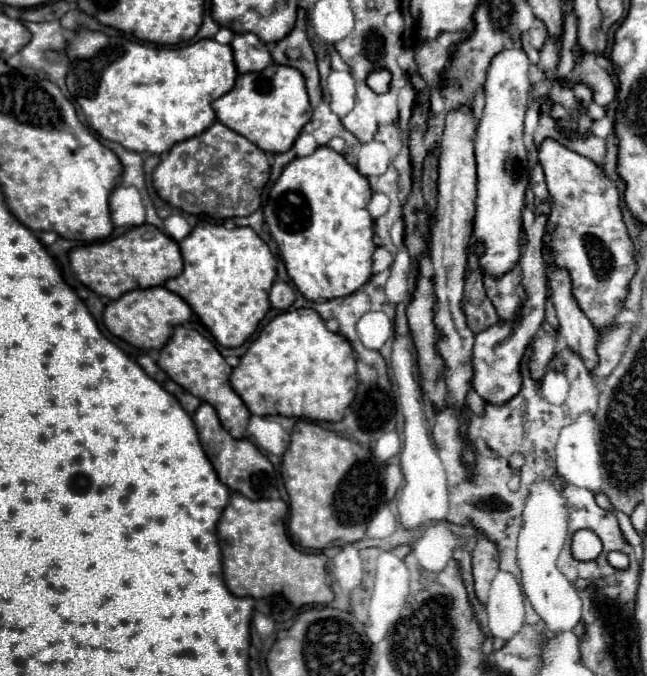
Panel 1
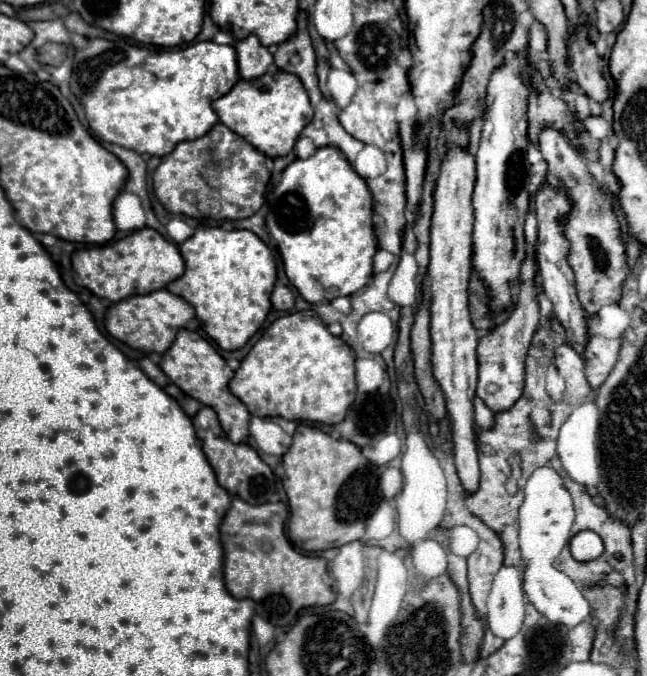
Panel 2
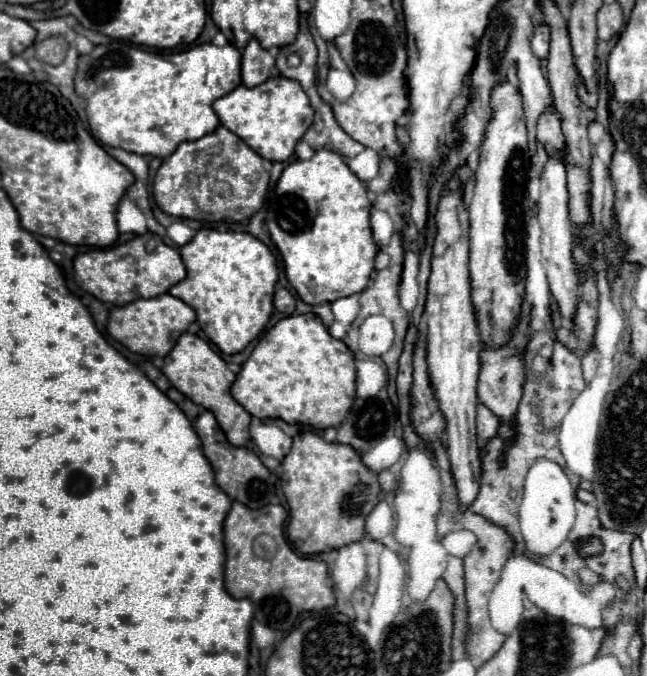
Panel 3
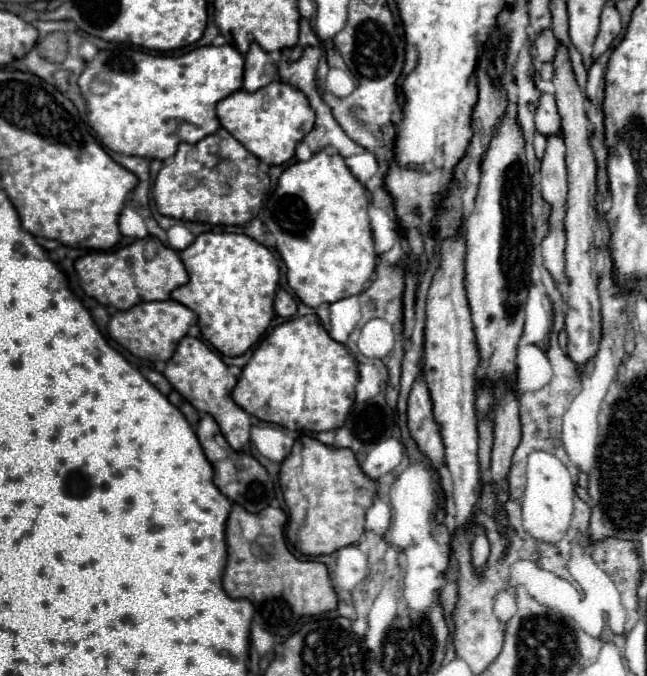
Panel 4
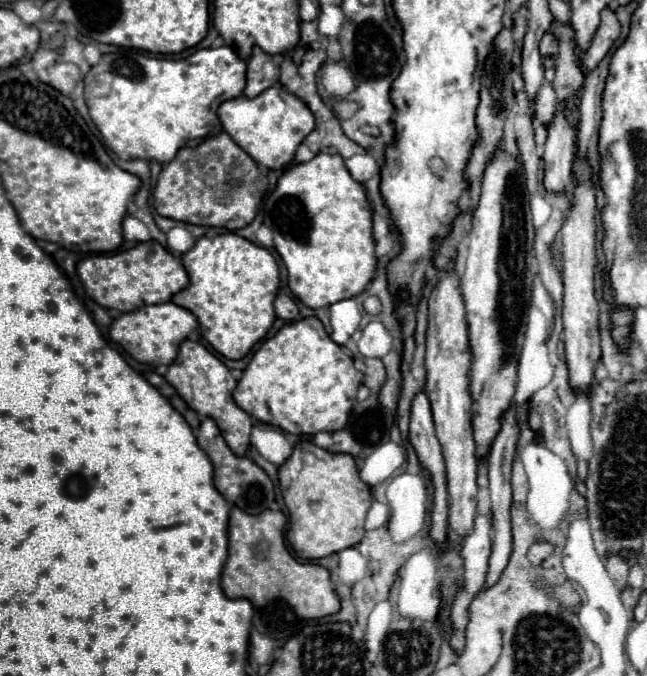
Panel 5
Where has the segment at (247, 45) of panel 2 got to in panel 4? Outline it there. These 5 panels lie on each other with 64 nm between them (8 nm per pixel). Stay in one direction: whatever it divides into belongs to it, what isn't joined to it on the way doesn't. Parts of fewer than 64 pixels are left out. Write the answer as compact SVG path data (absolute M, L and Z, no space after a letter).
M256 42L250 44L250 50L244 56L244 90L256 92L258 88L270 84L276 76L266 72L266 66L272 64L272 58L268 52L264 52Z

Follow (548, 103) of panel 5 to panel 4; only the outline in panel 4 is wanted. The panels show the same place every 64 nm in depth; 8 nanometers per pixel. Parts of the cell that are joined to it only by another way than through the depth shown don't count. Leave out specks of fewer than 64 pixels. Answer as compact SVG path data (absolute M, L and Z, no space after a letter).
M542 94L540 98L540 106L536 110L536 130L546 138L560 132L560 116L556 112L556 102L552 94Z

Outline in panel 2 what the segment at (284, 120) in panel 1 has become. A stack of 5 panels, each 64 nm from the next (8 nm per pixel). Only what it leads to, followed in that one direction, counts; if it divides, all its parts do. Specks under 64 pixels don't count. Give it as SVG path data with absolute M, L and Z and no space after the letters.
M280 70L274 74L266 72L256 80L240 80L228 94L214 100L212 108L224 126L244 136L244 140L270 158L286 156L314 116L302 80L296 74Z

